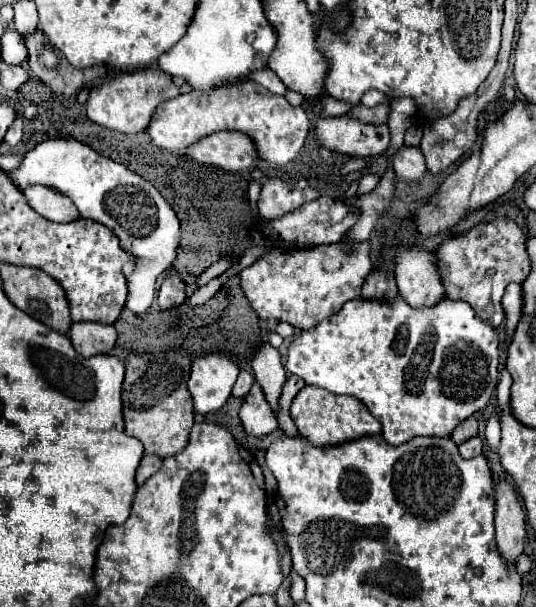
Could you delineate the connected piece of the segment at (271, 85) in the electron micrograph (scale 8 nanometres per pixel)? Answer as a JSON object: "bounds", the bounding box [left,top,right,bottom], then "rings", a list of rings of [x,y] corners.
{"bounds":[252,70,286,94],"rings":[[[262,70],[262,72],[256,72],[254,74],[254,78],[252,78],[254,82],[258,82],[258,84],[262,84],[264,88],[268,88],[270,92],[274,92],[274,94],[286,94],[286,84],[276,76],[276,72],[272,72],[272,70]]]}

